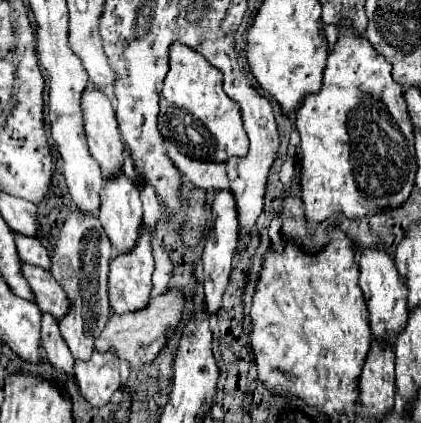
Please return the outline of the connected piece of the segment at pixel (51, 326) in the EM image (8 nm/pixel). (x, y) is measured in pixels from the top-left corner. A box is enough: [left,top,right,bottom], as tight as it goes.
[42,313,74,375]

